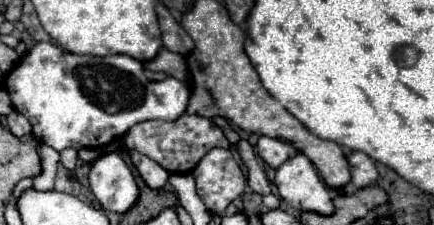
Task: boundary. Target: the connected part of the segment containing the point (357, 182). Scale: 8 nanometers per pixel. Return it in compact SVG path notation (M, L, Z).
M349 153L347 155L349 165L351 165L351 181L342 189L346 195L353 195L359 189L373 185L379 177L375 161L371 157L367 157L365 153Z

